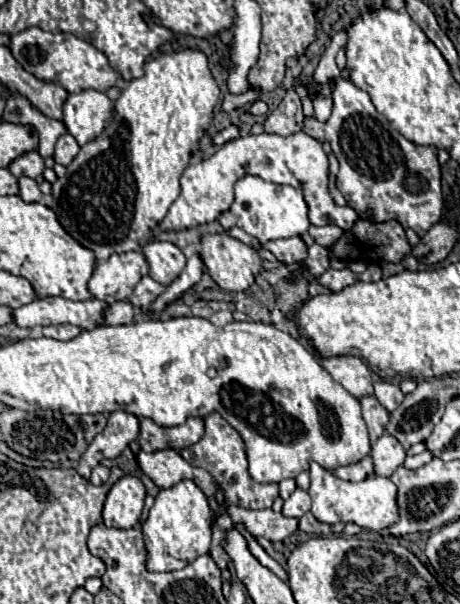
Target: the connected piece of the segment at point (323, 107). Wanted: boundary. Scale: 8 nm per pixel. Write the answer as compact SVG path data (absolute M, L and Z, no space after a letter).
M318 97L313 101L315 117L321 121L326 122L332 112L333 101L330 97Z

